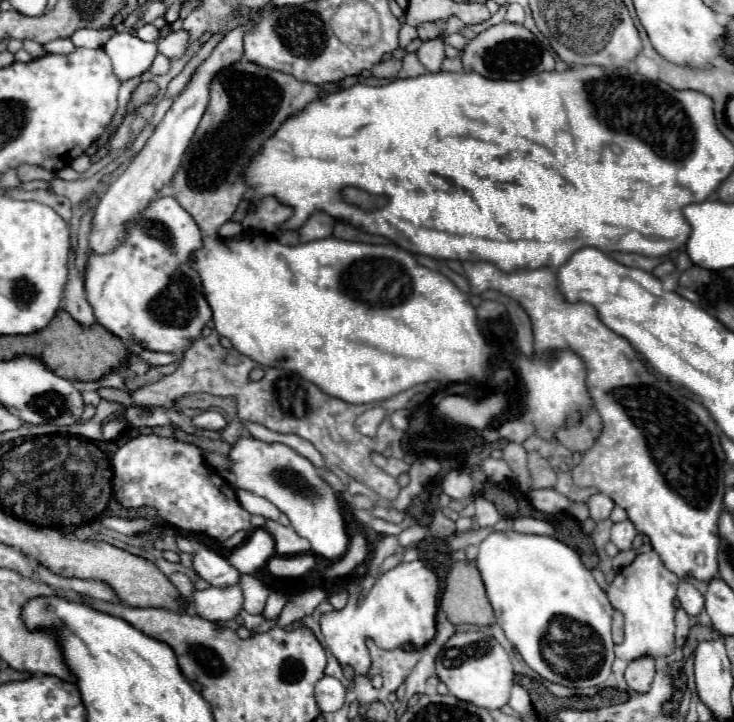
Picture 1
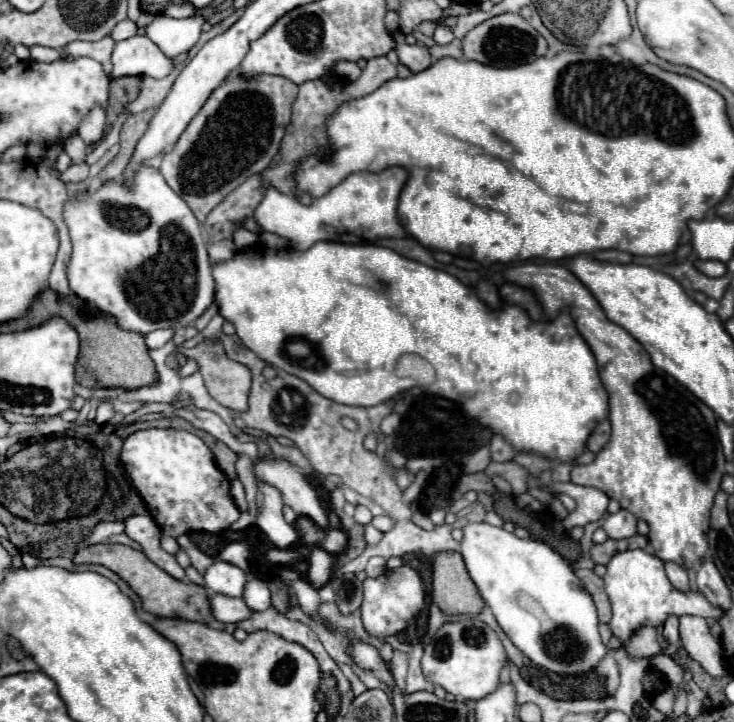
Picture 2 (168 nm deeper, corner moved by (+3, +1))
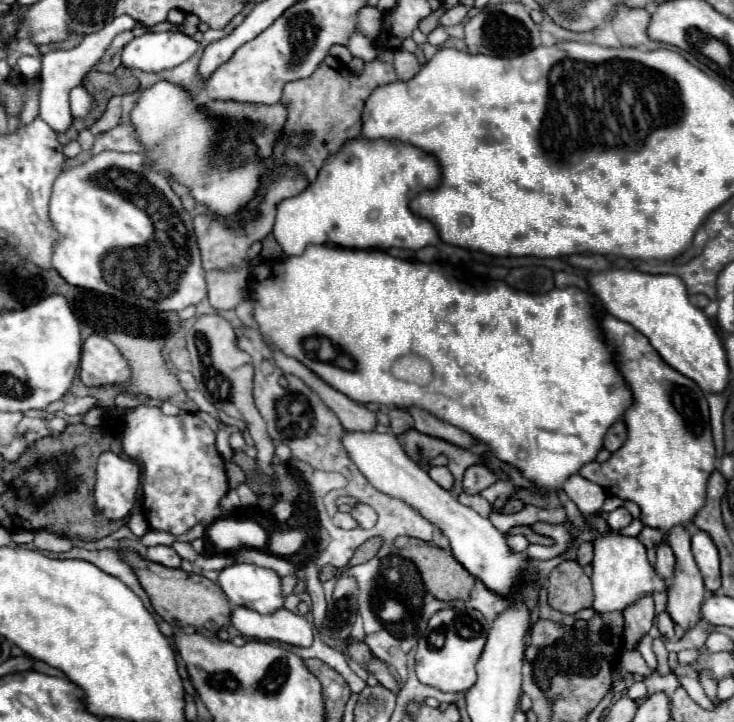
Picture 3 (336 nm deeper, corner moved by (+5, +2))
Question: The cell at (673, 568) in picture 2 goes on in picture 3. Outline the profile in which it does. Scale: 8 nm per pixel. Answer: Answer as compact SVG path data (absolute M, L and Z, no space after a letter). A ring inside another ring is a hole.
M660 544L656 548L658 552L658 558L656 558L656 572L664 578L664 580L672 580L674 578L674 564L676 564L676 558L674 558L674 552L670 546L666 544Z

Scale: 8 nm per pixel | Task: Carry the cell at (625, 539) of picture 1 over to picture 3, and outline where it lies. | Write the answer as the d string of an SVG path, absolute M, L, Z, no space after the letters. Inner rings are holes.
M622 506L622 508L616 508L614 512L610 512L610 514L606 516L606 522L608 522L608 526L610 526L612 530L620 530L620 528L624 528L624 526L628 526L628 524L632 522L632 516L630 516L630 512Z

